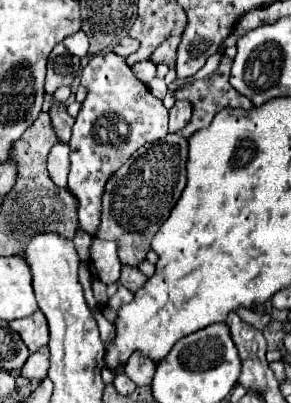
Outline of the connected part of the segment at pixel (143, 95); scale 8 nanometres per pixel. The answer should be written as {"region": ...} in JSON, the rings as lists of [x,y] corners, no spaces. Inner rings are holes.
{"region":[[[114,52],[96,54],[82,70],[80,84],[88,90],[88,94],[72,128],[68,190],[78,200],[80,230],[94,236],[100,230],[102,194],[106,190],[106,182],[140,146],[168,134],[168,110],[162,100],[158,100],[148,86],[134,76],[126,60]]]}

